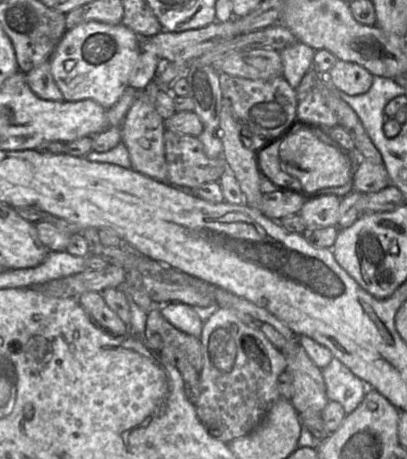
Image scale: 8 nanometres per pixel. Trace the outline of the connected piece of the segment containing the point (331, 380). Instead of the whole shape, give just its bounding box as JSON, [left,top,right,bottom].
[322,357,373,414]

